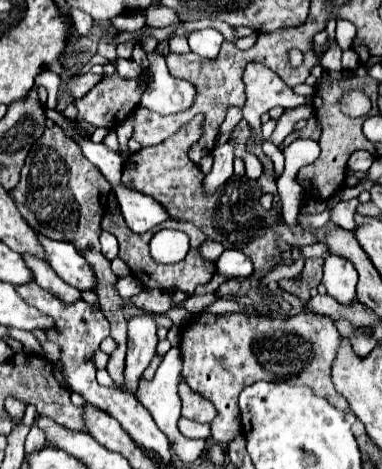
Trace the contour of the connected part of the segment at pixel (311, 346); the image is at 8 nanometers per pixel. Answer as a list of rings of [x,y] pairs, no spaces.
[[[202,313],[196,315],[190,325],[186,325],[182,333],[180,351],[184,351],[184,369],[182,377],[190,385],[192,391],[200,393],[202,397],[210,399],[218,411],[214,421],[210,423],[210,435],[218,443],[230,443],[232,439],[242,433],[240,408],[238,398],[242,387],[248,387],[254,381],[274,381],[274,383],[294,383],[294,385],[308,385],[314,389],[314,393],[328,399],[336,409],[348,411],[348,401],[338,395],[332,383],[332,363],[336,359],[336,351],[340,347],[340,335],[334,327],[334,319],[318,315],[318,313],[300,313],[288,319],[282,317],[248,317],[244,313],[226,313],[226,315],[210,315]]]

